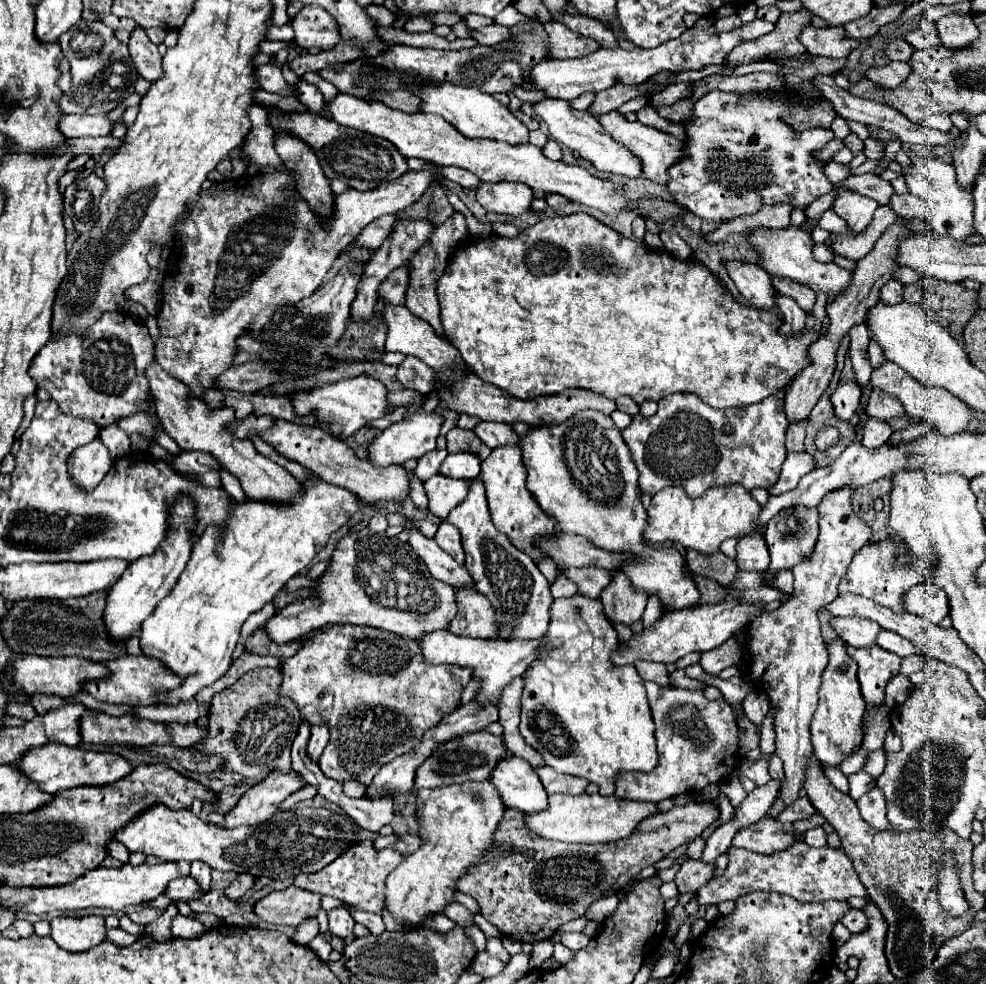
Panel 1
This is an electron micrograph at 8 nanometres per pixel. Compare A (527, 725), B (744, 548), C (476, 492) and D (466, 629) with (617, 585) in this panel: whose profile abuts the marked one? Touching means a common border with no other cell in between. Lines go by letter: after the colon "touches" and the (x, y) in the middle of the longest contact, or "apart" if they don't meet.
A: touches (602, 610)
B: apart
C: apart
D: apart

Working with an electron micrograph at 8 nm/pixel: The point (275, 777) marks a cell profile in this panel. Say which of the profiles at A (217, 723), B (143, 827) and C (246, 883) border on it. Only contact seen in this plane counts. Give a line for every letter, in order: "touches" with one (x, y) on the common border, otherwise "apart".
A: touches (271, 771)
B: touches (259, 823)
C: apart

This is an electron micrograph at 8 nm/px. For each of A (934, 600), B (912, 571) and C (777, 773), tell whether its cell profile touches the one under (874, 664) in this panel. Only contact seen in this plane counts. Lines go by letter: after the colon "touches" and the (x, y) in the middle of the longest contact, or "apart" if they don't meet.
A: apart
B: apart
C: apart

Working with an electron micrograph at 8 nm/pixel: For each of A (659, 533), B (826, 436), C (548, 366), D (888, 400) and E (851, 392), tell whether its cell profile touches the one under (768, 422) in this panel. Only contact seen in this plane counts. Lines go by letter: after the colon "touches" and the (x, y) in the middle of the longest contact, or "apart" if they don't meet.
A: touches (703, 492)
B: apart
C: touches (716, 407)
D: apart
E: apart

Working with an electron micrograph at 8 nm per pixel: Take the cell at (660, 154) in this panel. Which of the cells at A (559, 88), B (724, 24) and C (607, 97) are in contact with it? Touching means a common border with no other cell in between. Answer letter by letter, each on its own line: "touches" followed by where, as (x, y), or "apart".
A: apart
B: apart
C: touches (606, 113)

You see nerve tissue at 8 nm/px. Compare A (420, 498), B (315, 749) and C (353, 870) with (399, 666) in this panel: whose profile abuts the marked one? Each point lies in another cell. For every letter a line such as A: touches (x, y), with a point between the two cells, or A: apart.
A: apart
B: touches (328, 736)
C: apart

